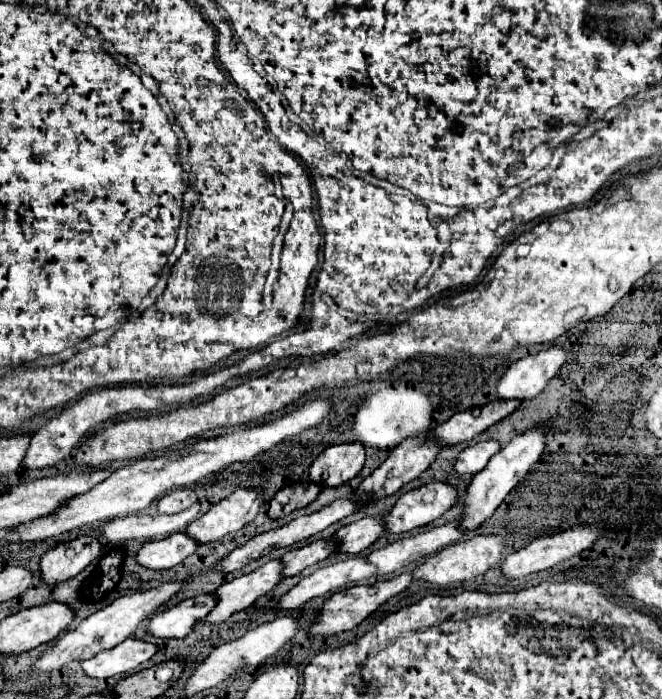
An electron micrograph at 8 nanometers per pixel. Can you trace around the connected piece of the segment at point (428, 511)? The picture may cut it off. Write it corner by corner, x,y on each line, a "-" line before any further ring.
433,481
407,491
387,515
389,533
407,533
441,517
457,503
457,487
445,481

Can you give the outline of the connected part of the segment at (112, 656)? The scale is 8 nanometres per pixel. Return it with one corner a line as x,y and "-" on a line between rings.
125,639
117,647
111,647
107,651
101,651
99,655
83,661
83,671
89,677
97,679
109,679
119,673
137,673
143,663
147,663
155,653
157,645
141,639

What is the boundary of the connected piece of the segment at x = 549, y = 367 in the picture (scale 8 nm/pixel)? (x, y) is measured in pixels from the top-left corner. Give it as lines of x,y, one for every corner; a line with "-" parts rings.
551,343
545,349
511,363
499,381
499,399
537,397
547,385
547,381
555,377
565,359
567,349
563,345

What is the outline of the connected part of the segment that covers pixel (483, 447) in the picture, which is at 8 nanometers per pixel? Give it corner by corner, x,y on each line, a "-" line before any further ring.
495,439
479,441
479,443
471,445
471,447
465,447
459,453
457,461
455,461
455,471
459,475
475,475
475,473
479,473
487,465
487,461
495,453
499,453
499,449
501,449
499,441
495,441

